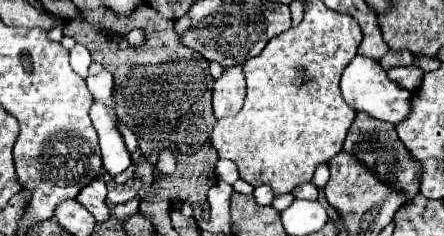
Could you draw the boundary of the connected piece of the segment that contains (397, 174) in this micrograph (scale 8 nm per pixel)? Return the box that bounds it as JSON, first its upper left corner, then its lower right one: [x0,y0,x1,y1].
[343,112,421,202]

